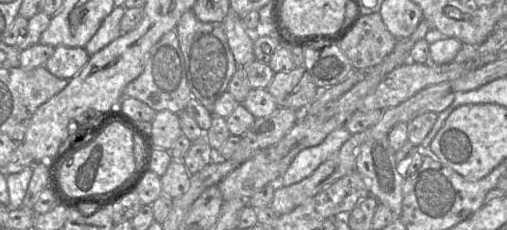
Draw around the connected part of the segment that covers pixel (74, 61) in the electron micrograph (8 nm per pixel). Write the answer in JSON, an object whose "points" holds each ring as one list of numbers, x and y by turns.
{"points":[[57,46,43,66,54,76,70,80,85,66,89,57,84,47]]}

